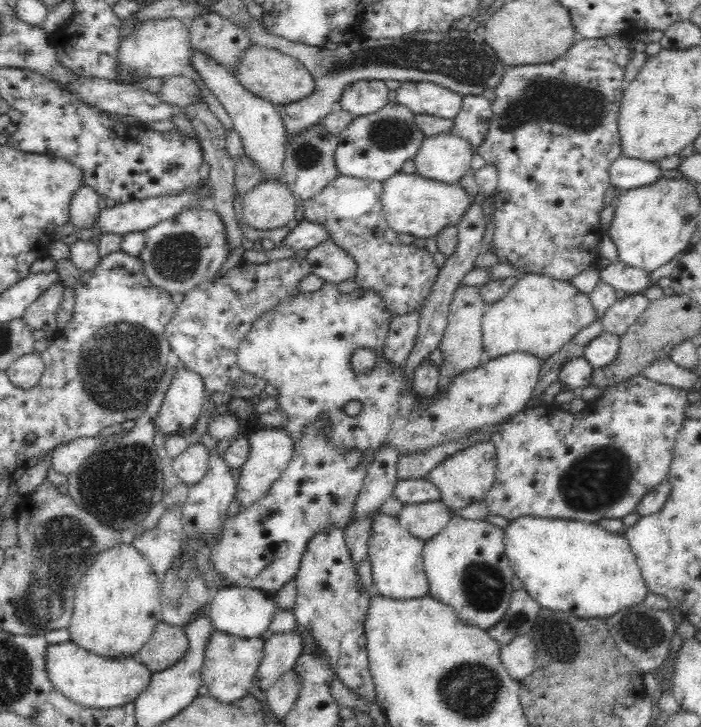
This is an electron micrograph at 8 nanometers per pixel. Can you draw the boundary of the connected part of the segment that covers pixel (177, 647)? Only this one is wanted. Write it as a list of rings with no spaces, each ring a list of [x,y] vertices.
[[[161,621],[136,657],[150,672],[155,673],[178,662],[186,652],[188,643],[182,625],[172,626]]]

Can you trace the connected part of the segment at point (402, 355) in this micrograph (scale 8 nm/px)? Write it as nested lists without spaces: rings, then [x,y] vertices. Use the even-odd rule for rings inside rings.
[[[418,307],[401,315],[393,315],[385,343],[385,356],[395,365],[395,368],[405,364],[416,345],[420,312],[422,308]]]

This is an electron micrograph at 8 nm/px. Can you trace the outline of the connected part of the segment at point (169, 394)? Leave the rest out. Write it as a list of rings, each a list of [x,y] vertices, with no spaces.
[[[187,369],[175,372],[154,420],[158,429],[164,436],[188,434],[200,418],[204,400],[204,382],[198,374]]]

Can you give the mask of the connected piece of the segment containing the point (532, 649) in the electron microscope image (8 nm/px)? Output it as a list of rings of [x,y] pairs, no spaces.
[[[530,634],[517,636],[499,649],[502,664],[510,678],[521,681],[534,672],[537,648]]]

